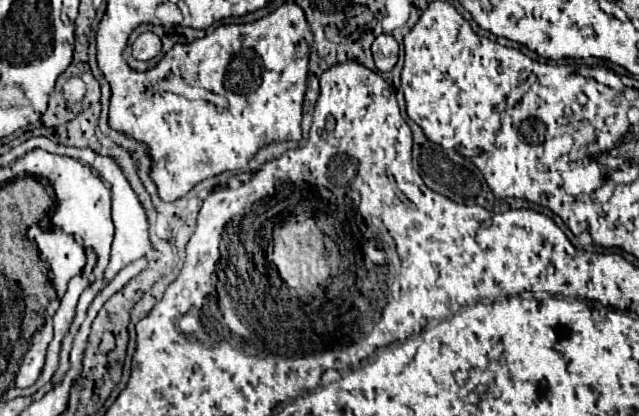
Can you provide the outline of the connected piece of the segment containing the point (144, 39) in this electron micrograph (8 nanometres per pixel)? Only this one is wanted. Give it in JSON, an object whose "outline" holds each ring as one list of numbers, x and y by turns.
{"outline":[[143,32,143,34,137,36,137,40,133,42,131,48,133,48,133,56,137,60,151,60,151,58,155,58,159,54,161,40,153,32]]}

